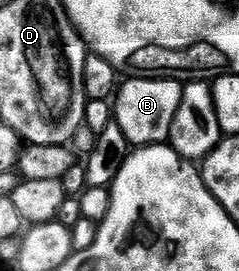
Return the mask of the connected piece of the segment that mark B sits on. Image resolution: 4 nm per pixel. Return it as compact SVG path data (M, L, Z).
M131 76L113 98L113 120L135 148L162 146L170 139L173 116L181 105L184 83L175 76Z

